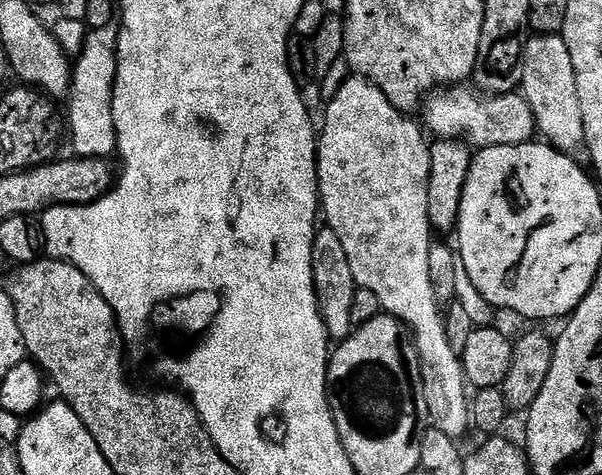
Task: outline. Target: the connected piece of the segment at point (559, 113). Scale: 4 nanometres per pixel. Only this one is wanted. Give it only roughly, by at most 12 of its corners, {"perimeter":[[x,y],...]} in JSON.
{"perimeter":[[534,27],[523,92],[556,147],[586,147],[564,35]]}

